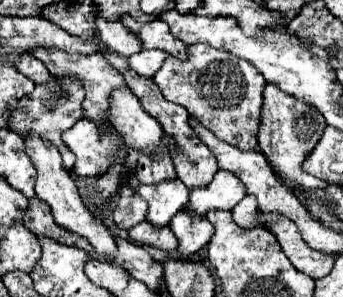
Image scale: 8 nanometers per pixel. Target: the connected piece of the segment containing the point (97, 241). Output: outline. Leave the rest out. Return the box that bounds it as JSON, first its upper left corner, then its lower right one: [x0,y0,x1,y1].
[23,133,115,255]

